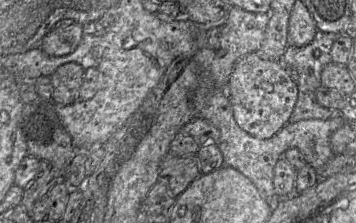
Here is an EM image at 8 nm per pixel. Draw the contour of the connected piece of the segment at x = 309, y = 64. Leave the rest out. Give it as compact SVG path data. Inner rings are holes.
M318 30L314 39L309 44L303 47L288 45L286 48L281 61L285 67L295 69L299 74L297 78L298 97L290 117L290 122L306 119L327 120L335 114L339 114L332 109L322 107L315 99L316 90L322 86L321 73L323 67L332 62L331 48L338 36L339 34L325 33Z

